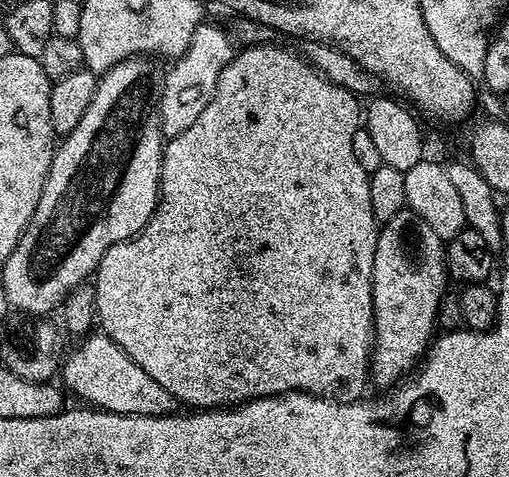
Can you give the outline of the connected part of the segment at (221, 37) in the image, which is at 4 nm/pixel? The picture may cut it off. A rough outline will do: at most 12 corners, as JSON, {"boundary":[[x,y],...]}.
{"boundary":[[209,21],[163,72],[160,130],[186,133],[210,105],[234,39]]}

